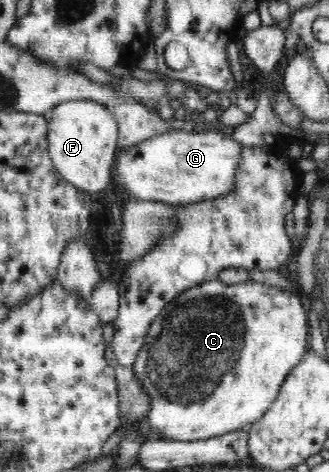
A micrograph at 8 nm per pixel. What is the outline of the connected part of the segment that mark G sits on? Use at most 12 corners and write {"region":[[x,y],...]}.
{"region":[[176,129],[116,154],[111,183],[189,204],[234,189],[244,147]]}

